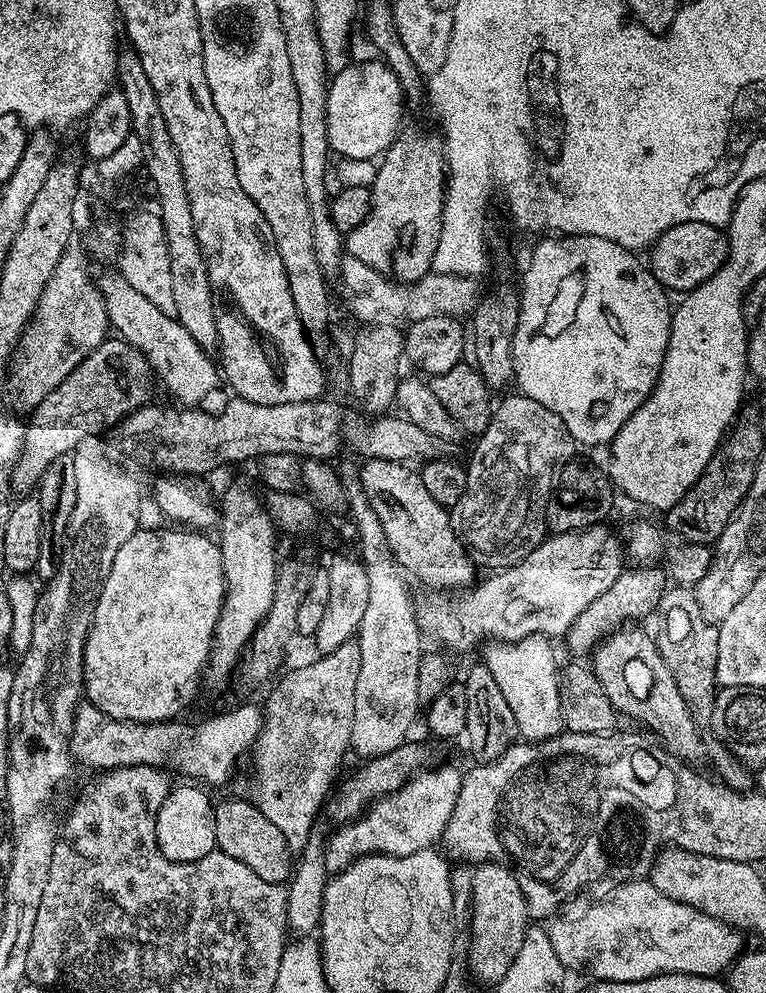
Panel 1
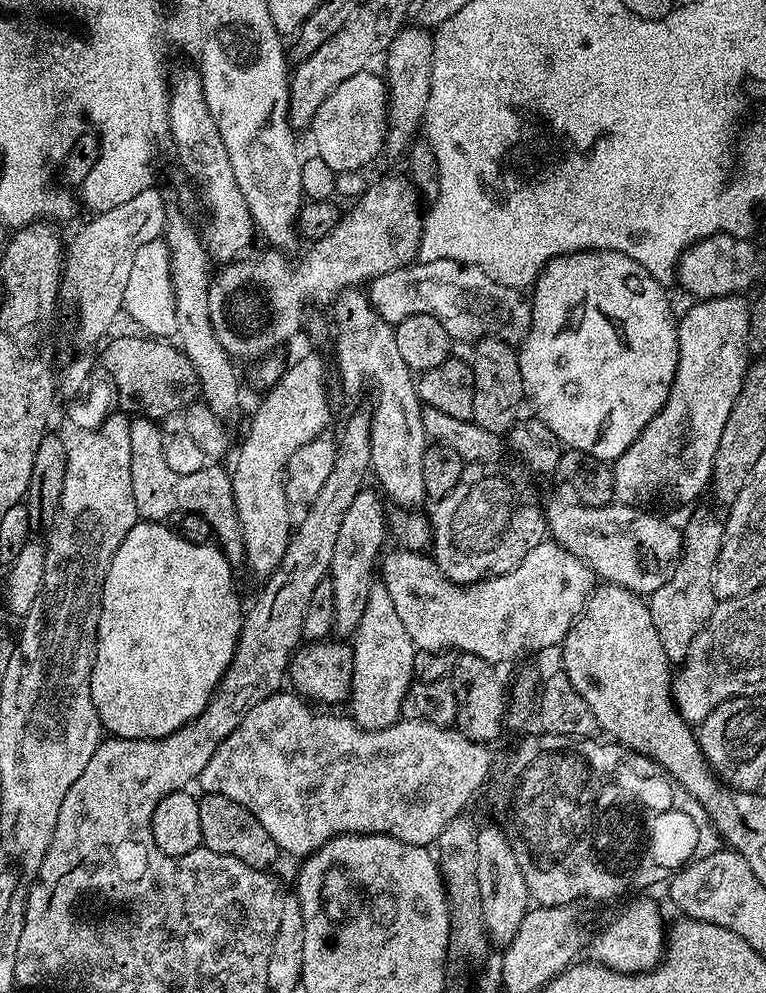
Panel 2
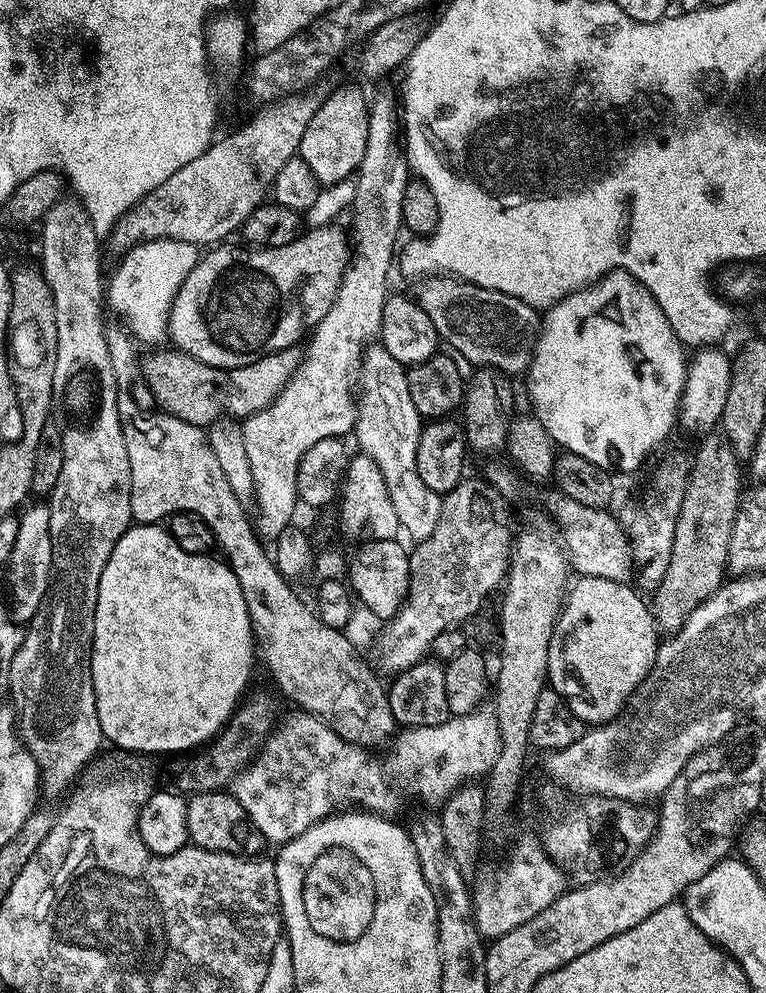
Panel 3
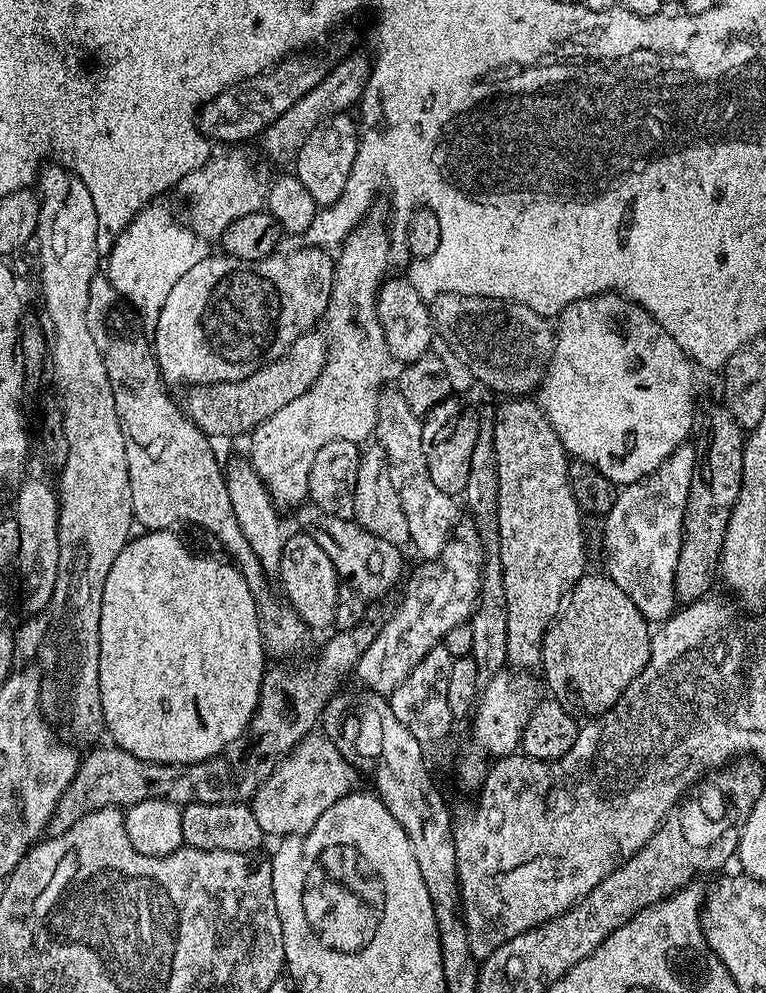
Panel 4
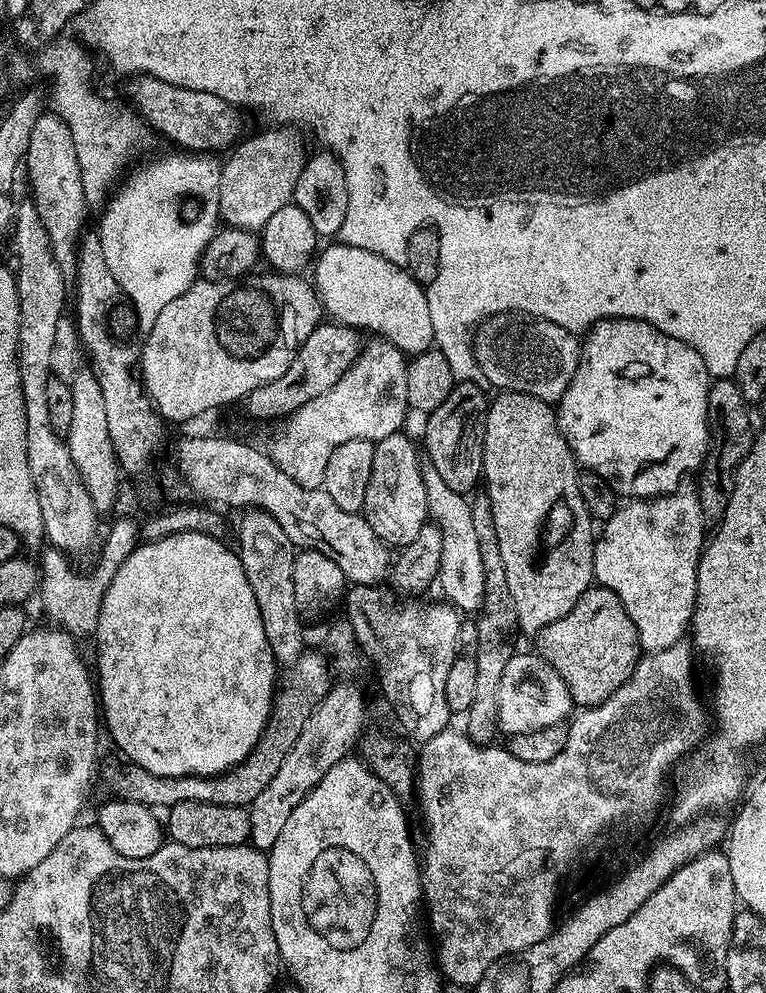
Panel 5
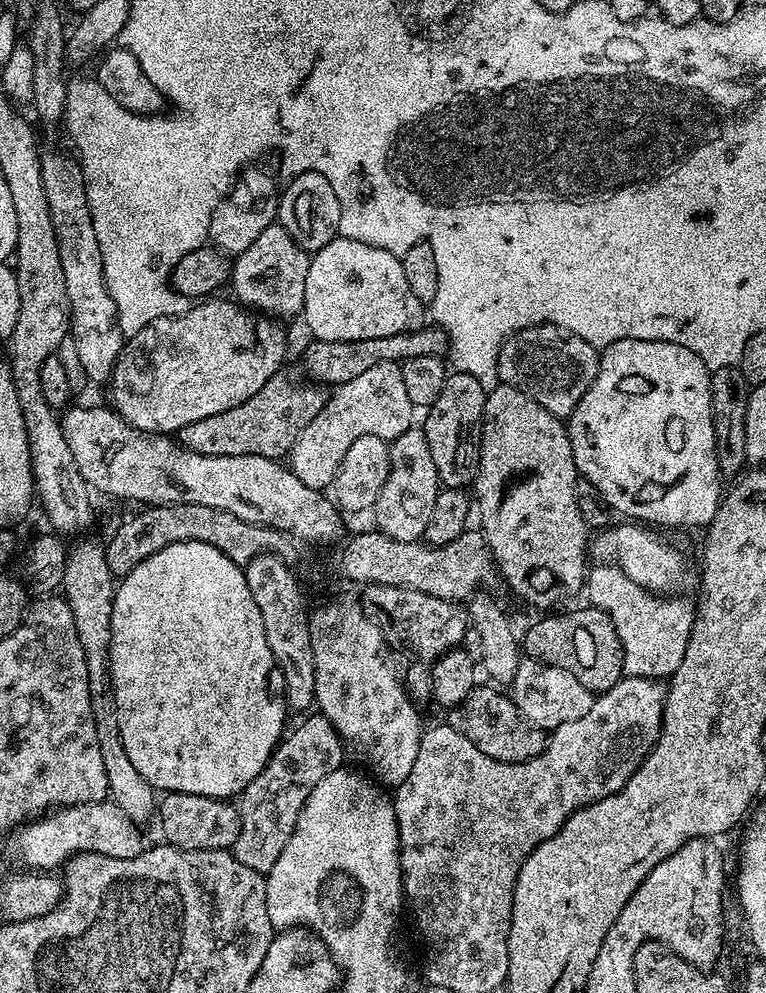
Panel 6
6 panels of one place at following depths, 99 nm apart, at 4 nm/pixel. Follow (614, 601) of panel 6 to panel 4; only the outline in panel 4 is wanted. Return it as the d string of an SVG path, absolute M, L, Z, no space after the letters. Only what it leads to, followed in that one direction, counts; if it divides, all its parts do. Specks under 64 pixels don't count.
M685 442L676 447L676 452L666 458L658 470L651 472L646 478L642 478L633 484L625 484L617 491L616 501L608 515L603 517L604 524L604 564L606 575L615 584L622 586L638 606L638 610L650 622L663 622L677 611L676 599L676 571L678 570L678 554L682 550L682 534L684 533L684 515L686 514L686 502L690 498L690 486L696 469L697 445Z

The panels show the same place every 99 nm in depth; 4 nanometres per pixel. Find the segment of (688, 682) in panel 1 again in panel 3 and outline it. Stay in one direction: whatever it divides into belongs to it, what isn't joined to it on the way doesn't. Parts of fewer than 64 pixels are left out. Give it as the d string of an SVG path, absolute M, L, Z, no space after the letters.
M708 434L697 450L692 460L692 472L688 476L688 488L684 491L682 506L678 510L678 518L674 526L674 542L672 551L666 557L668 565L660 576L660 585L656 593L650 596L652 615L656 618L657 629L675 634L686 622L686 618L702 602L706 602L716 593L720 585L725 583L728 572L728 547L730 546L730 534L734 530L736 515L740 509L742 491L740 492L740 464L741 457L736 455L732 443L723 434Z

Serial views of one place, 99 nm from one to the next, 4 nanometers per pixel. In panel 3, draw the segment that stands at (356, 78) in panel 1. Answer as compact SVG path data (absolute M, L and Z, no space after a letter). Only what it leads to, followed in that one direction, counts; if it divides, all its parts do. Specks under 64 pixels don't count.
M336 88L325 95L318 114L310 118L306 134L302 134L298 155L312 168L317 182L327 186L349 179L359 169L366 154L368 137L368 110L370 100L360 88Z

